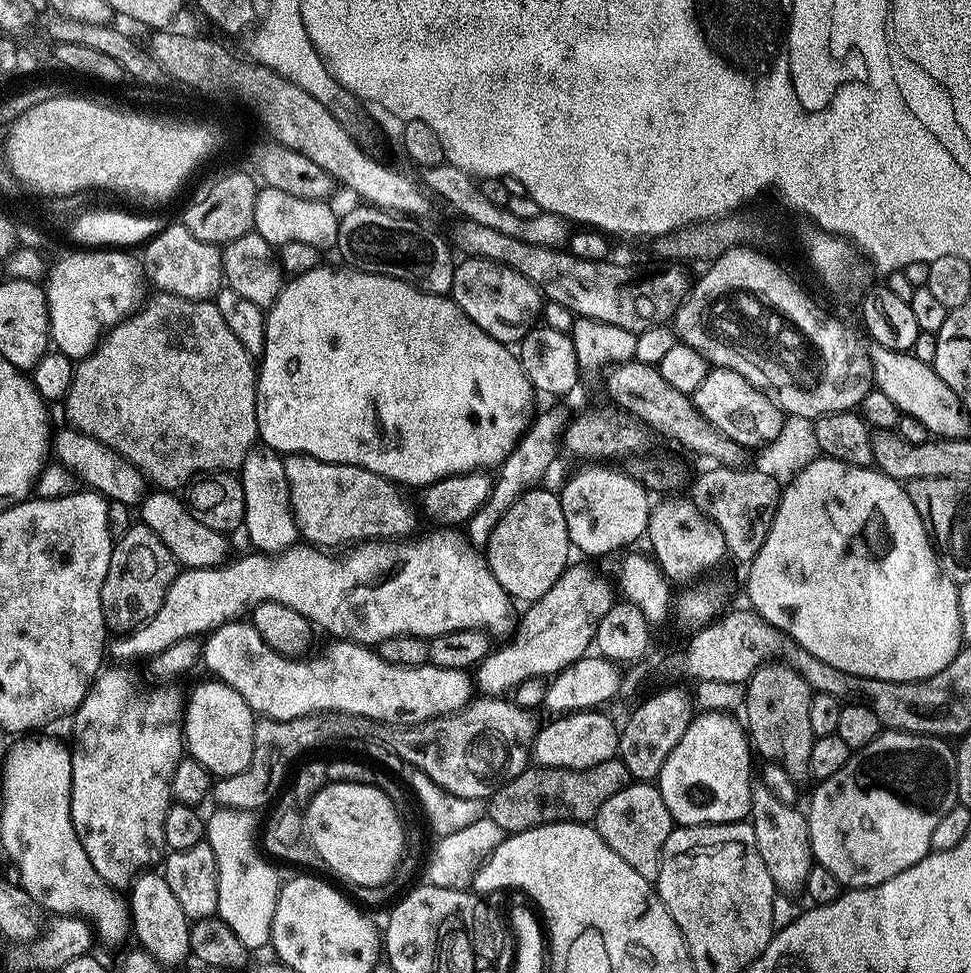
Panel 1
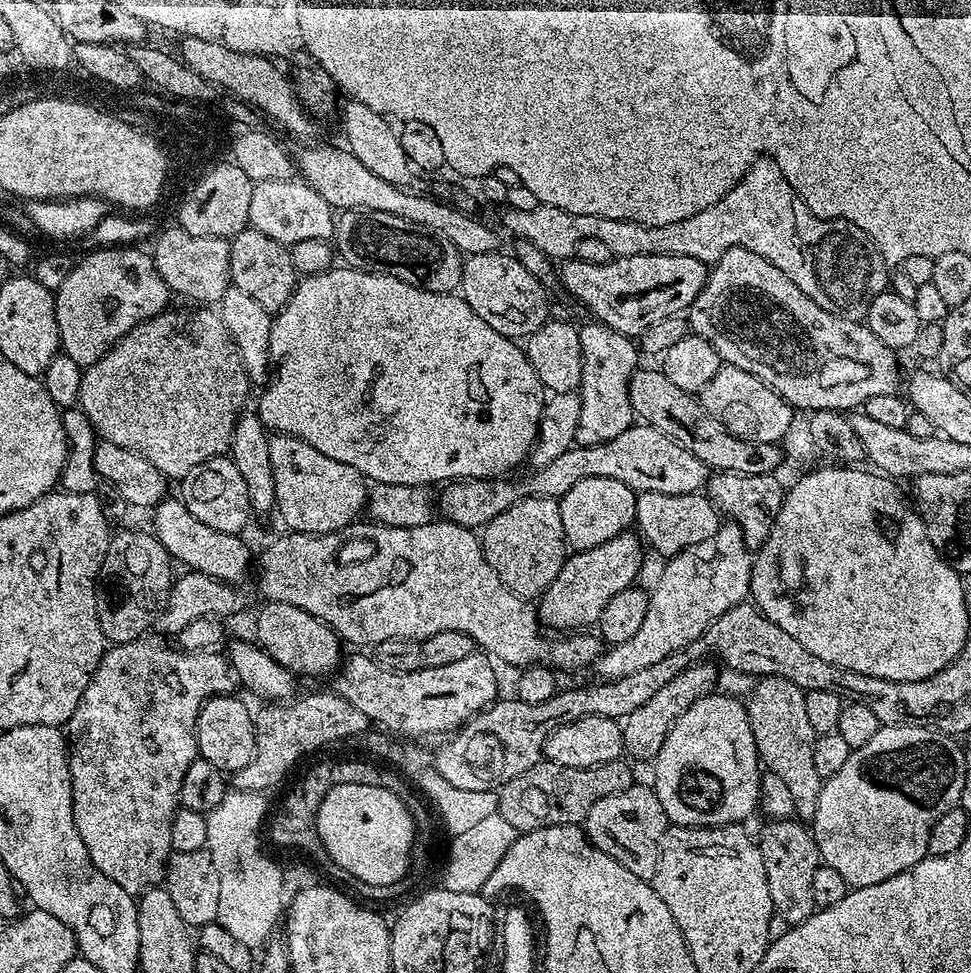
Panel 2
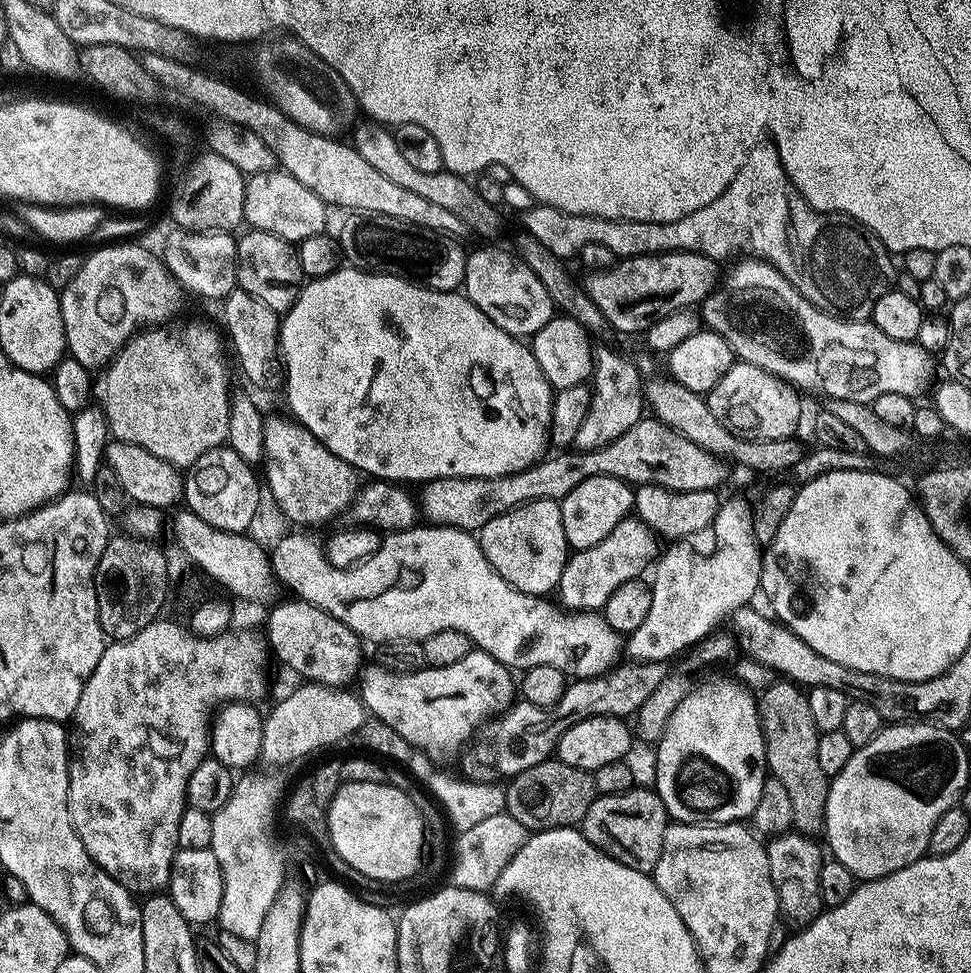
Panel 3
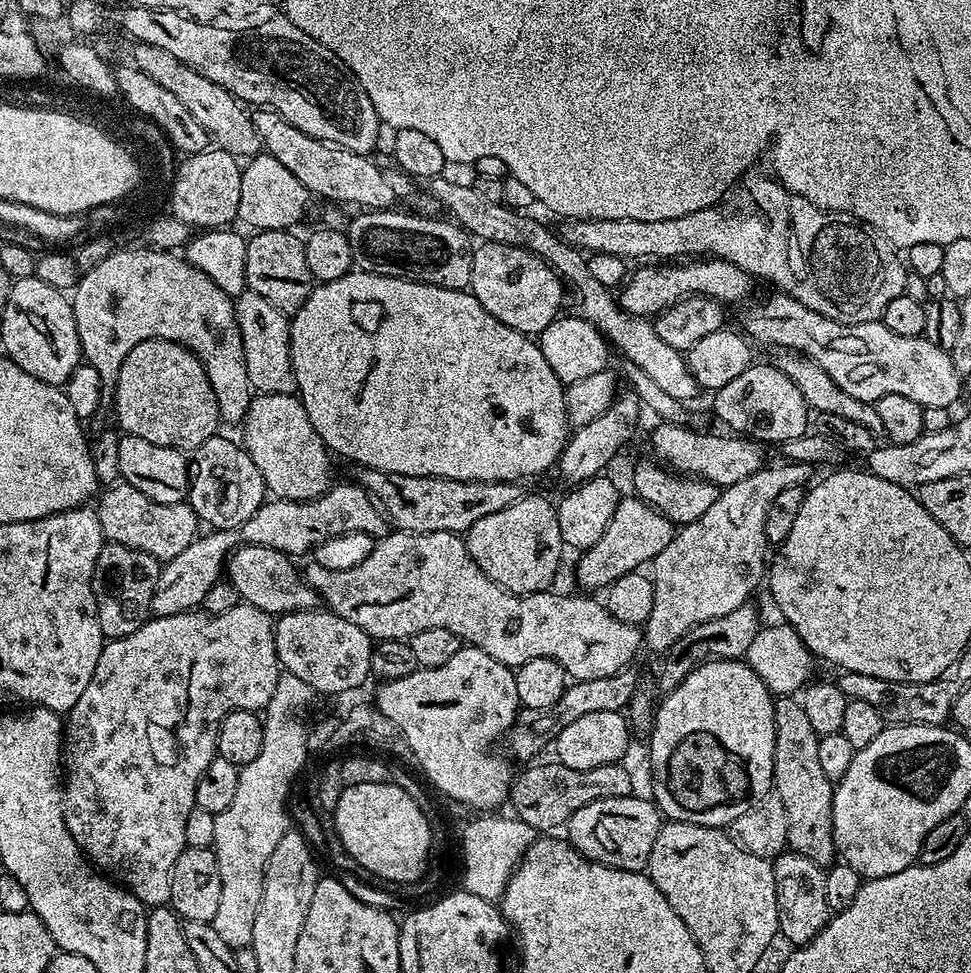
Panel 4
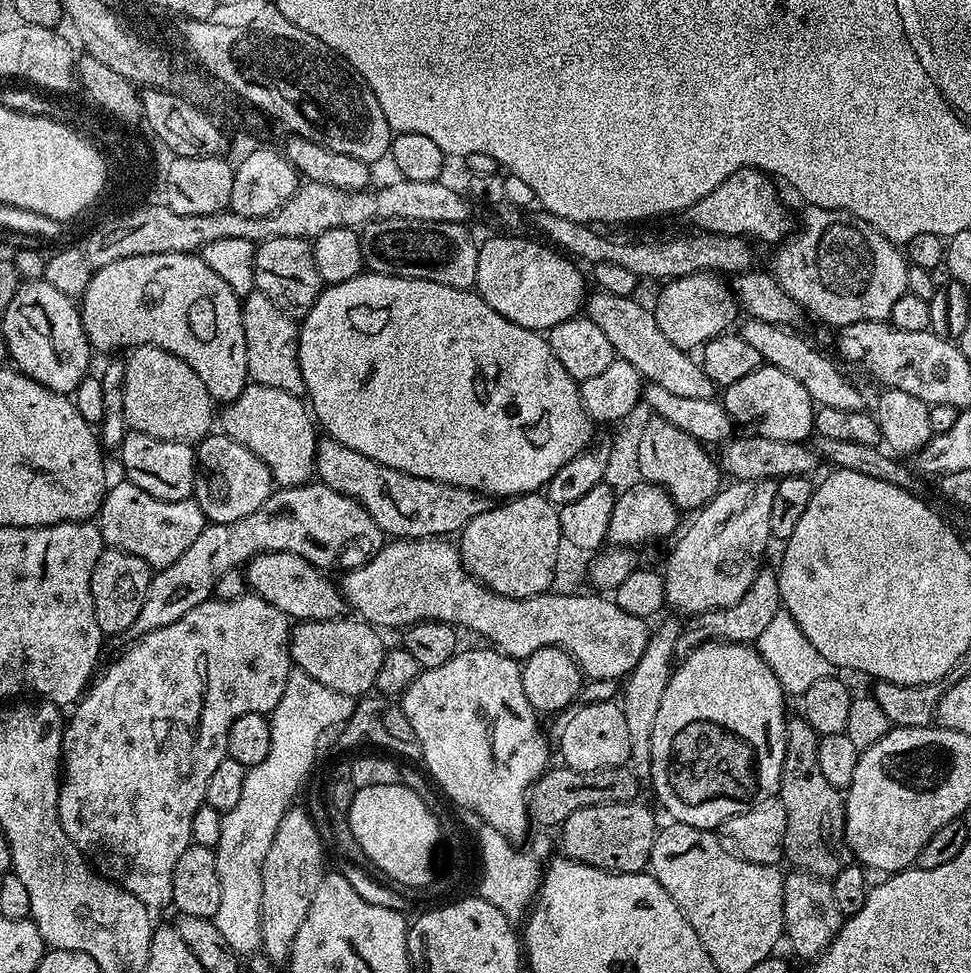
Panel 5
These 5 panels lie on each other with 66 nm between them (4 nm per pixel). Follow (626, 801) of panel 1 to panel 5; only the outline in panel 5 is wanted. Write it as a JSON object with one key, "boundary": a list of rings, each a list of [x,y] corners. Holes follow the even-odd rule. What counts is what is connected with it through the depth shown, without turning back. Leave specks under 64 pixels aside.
{"boundary":[[[644,802],[586,806],[582,810],[574,810],[574,814],[559,825],[558,848],[569,860],[607,872],[642,872],[648,868],[657,831],[658,823]]]}

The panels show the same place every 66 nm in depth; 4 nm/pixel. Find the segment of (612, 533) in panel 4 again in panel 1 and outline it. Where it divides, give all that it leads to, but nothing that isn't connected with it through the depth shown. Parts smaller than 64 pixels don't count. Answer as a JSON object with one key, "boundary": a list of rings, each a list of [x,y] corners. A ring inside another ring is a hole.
{"boundary":[[[573,563],[571,566],[564,569],[564,573],[558,578],[558,582],[554,582],[554,586],[550,586],[550,590],[546,590],[546,594],[542,594],[542,598],[531,601],[527,605],[528,608],[524,612],[524,618],[521,617],[518,629],[515,631],[514,637],[508,642],[510,643],[506,648],[497,647],[495,650],[489,652],[487,658],[479,664],[476,672],[476,680],[480,689],[484,690],[483,695],[488,698],[496,698],[507,690],[514,690],[522,682],[526,682],[530,678],[551,678],[556,675],[557,672],[561,672],[564,668],[570,668],[574,661],[581,660],[584,655],[593,647],[596,638],[596,624],[604,617],[606,610],[610,610],[614,603],[614,597],[612,597],[612,584],[603,576],[600,572],[595,572],[588,564],[576,564]]]}

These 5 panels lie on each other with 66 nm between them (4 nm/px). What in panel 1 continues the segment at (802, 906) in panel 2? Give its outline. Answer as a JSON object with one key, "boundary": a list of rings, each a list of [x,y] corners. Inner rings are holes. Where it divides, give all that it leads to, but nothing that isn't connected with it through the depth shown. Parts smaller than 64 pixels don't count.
{"boundary":[[[763,782],[753,783],[750,823],[758,842],[758,854],[762,854],[762,862],[766,862],[766,870],[770,870],[770,878],[780,894],[803,893],[806,878],[814,866],[808,818],[798,809],[799,807],[778,802],[778,798],[770,794]]]}

